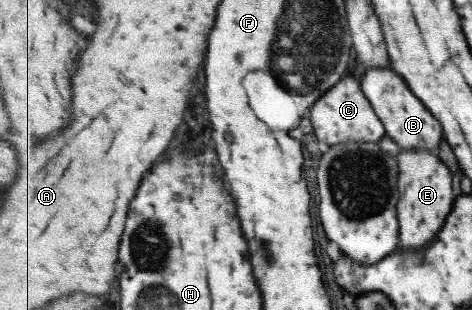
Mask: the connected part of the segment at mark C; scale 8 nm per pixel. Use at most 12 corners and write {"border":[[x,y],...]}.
{"border":[[344,77],[312,107],[329,147],[379,142],[384,123],[362,83]]}

